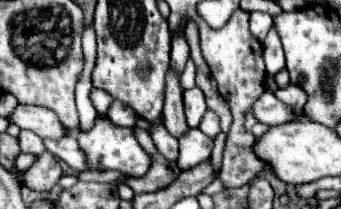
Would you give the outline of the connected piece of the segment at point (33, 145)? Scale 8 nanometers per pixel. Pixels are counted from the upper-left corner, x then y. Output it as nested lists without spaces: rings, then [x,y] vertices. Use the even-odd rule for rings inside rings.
[[[21,131],[21,133],[19,133],[19,137],[17,137],[17,141],[19,141],[19,149],[21,149],[23,153],[39,155],[39,153],[43,153],[43,151],[45,151],[43,141],[41,141],[35,133],[31,133],[31,131]]]

